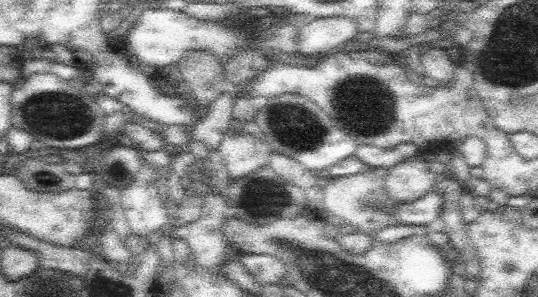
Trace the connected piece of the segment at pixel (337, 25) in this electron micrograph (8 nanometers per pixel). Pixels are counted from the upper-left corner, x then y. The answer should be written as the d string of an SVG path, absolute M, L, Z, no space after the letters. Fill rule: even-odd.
M346 16L316 18L300 28L297 37L299 54L323 53L351 40L358 32L358 24Z

